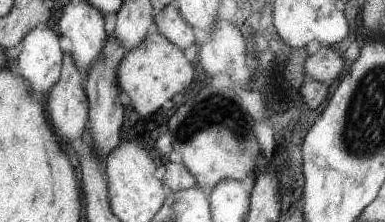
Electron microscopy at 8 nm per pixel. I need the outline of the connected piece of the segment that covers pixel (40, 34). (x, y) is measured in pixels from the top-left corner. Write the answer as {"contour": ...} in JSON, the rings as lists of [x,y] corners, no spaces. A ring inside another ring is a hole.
{"contour":[[[34,28],[20,43],[19,75],[28,79],[32,91],[44,93],[61,79],[62,47],[52,29]]]}

